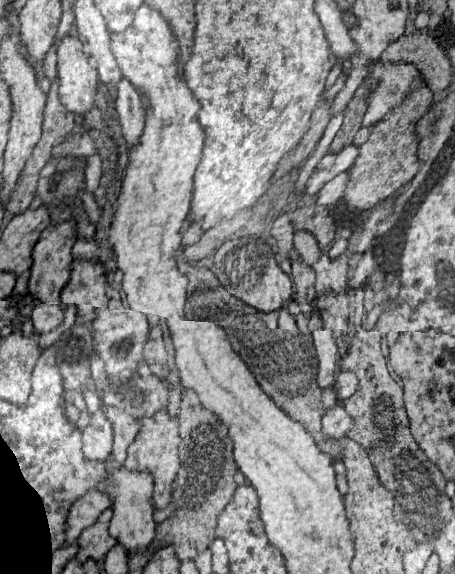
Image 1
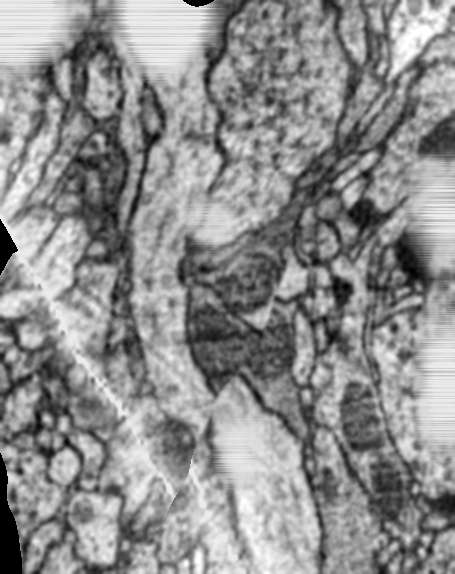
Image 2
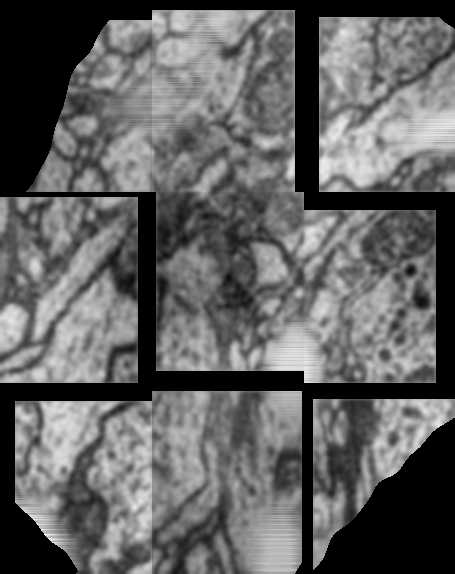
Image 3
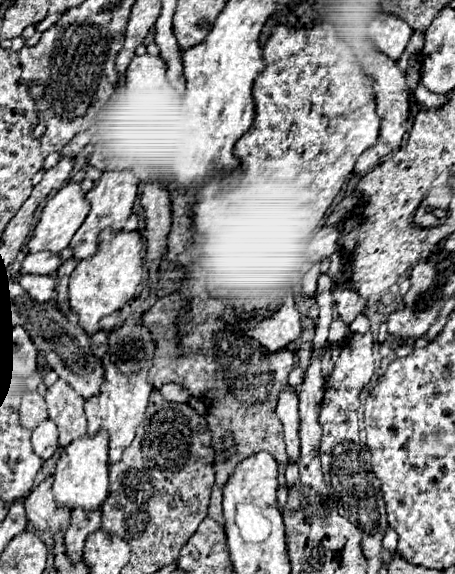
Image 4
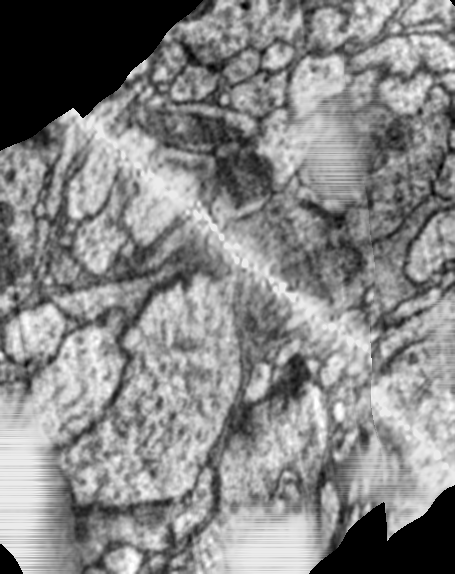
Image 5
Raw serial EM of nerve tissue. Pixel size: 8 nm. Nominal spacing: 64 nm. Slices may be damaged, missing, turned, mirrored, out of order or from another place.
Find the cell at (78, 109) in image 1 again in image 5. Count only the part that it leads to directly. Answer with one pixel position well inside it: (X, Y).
(30, 332)

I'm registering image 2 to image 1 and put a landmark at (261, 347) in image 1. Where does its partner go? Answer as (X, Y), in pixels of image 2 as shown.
(225, 363)

